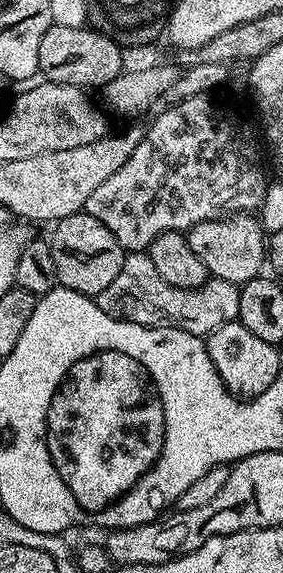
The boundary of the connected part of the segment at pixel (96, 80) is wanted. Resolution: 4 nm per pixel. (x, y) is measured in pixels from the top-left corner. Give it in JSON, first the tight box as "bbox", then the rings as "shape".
{"bbox":[37,25,123,89],"shape":[[[51,25],[47,33],[43,33],[43,41],[39,41],[37,69],[48,82],[82,89],[104,89],[111,81],[115,81],[115,77],[121,75],[123,48],[104,30],[92,31],[91,28],[89,25],[75,29],[67,29],[67,25]]]}

